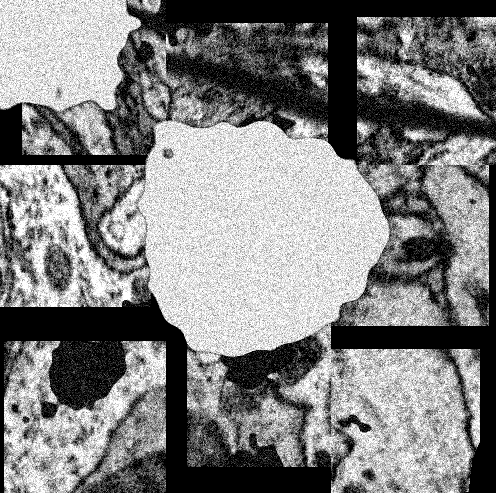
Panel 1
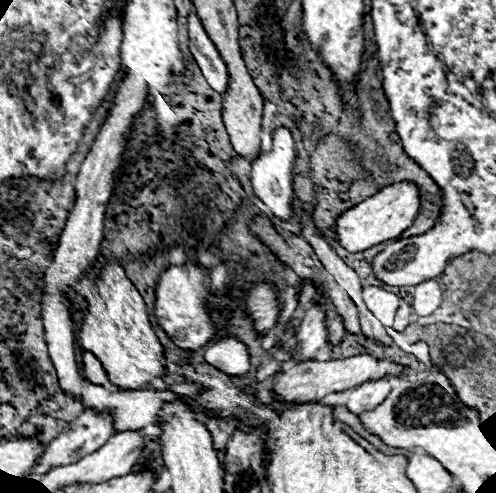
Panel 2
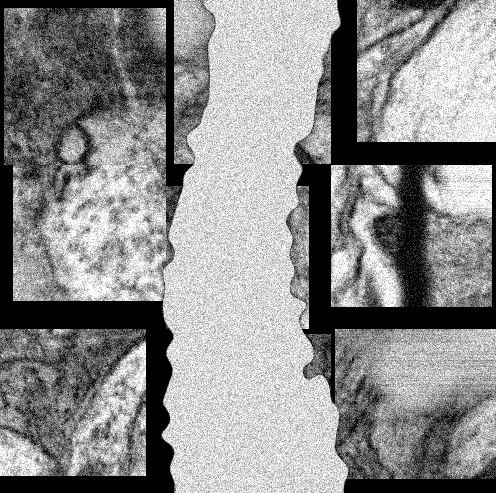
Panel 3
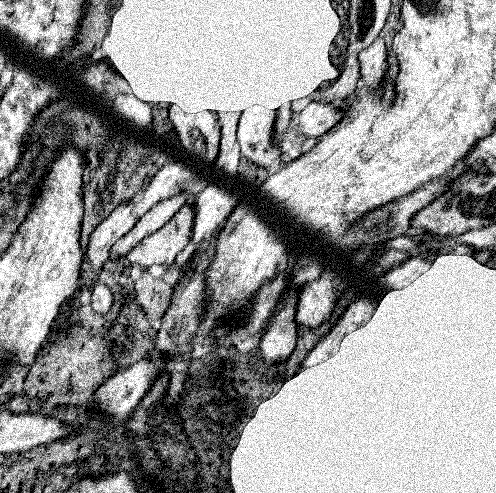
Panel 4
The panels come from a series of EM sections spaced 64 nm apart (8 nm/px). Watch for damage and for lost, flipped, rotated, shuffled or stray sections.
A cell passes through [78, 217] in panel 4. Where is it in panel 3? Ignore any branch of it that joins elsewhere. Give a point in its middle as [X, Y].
[400, 422]

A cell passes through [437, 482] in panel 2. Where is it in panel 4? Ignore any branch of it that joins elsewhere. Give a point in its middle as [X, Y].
[373, 63]

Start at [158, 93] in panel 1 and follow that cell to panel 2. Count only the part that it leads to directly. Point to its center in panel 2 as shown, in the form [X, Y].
[272, 171]

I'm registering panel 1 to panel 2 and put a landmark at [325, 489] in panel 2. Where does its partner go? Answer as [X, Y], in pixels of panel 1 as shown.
[374, 362]

